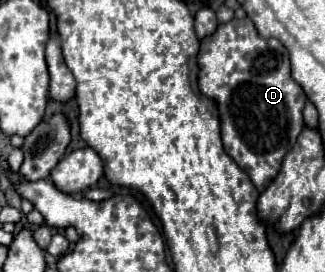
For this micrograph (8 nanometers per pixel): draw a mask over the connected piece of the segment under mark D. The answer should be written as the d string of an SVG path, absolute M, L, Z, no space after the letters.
M248 17L232 19L224 25L218 25L212 37L202 39L198 65L200 65L200 75L198 75L200 91L206 97L214 99L220 109L222 141L226 153L240 165L240 169L244 169L250 175L256 189L264 191L280 171L284 155L296 143L296 137L304 127L302 109L306 103L306 95L290 75L290 59L286 47L278 39L260 37L258 31L254 29L254 23Z

